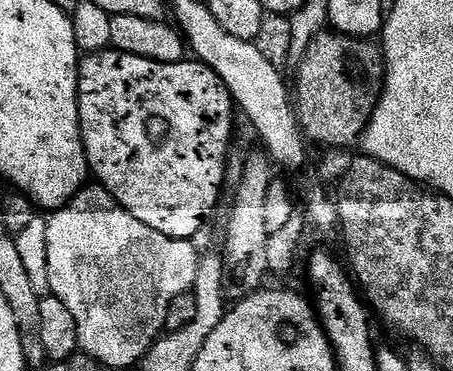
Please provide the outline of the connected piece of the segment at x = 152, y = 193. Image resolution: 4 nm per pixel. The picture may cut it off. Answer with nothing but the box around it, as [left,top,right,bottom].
[76,50,234,240]

